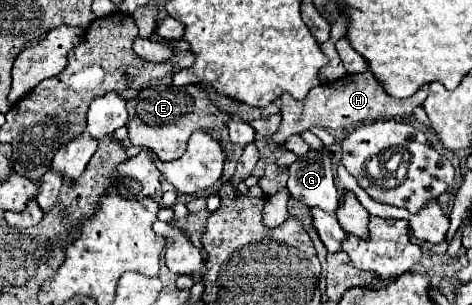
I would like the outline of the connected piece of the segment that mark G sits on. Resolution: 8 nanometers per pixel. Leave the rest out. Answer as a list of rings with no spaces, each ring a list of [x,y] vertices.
[[[310,149],[290,165],[288,193],[308,207],[320,207],[328,213],[336,211],[340,197],[334,185],[332,155],[328,149]]]

